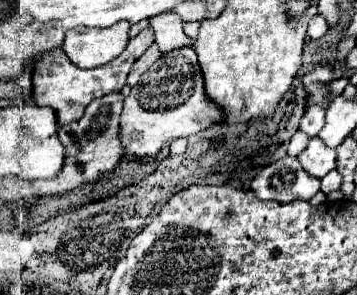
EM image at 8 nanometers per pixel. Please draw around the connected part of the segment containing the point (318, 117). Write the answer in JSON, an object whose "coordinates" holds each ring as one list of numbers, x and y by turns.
{"coordinates":[[311,105,305,109,299,129,303,129,303,133,309,135,309,139,313,139,323,129,323,123,325,123,325,109,319,105]]}

